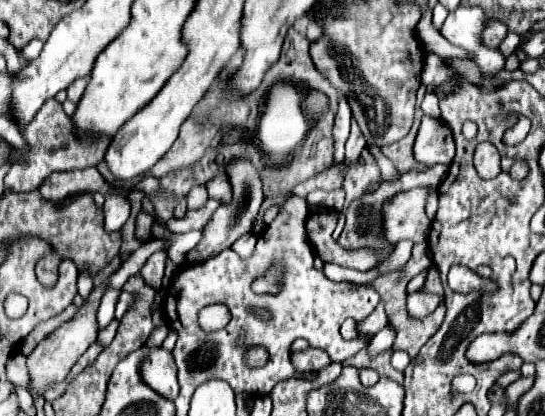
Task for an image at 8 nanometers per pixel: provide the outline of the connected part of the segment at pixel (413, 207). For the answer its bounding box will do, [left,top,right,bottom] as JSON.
[382,189,431,244]

